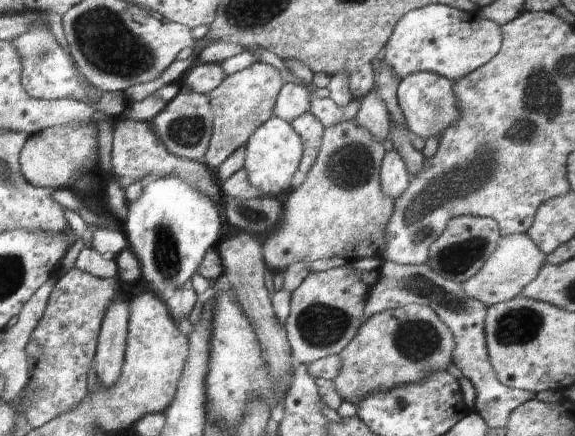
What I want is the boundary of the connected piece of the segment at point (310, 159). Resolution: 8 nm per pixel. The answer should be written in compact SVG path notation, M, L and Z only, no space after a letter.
M311 112L303 113L303 115L297 117L297 119L293 120L290 124L299 134L304 147L302 158L296 171L296 179L294 181L294 183L296 183L304 179L315 161L322 142L324 126L319 121L319 118Z

